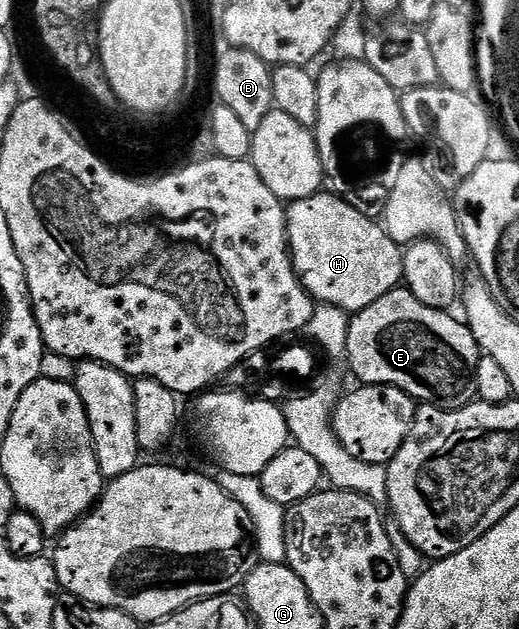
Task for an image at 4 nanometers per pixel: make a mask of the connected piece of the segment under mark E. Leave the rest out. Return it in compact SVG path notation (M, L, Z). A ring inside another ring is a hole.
M399 286L384 298L376 298L372 306L353 313L348 330L348 350L346 360L354 371L354 376L363 385L387 384L404 390L415 402L436 408L463 408L478 400L476 386L476 366L480 359L480 349L470 328L449 311L432 306L424 306L409 288Z

